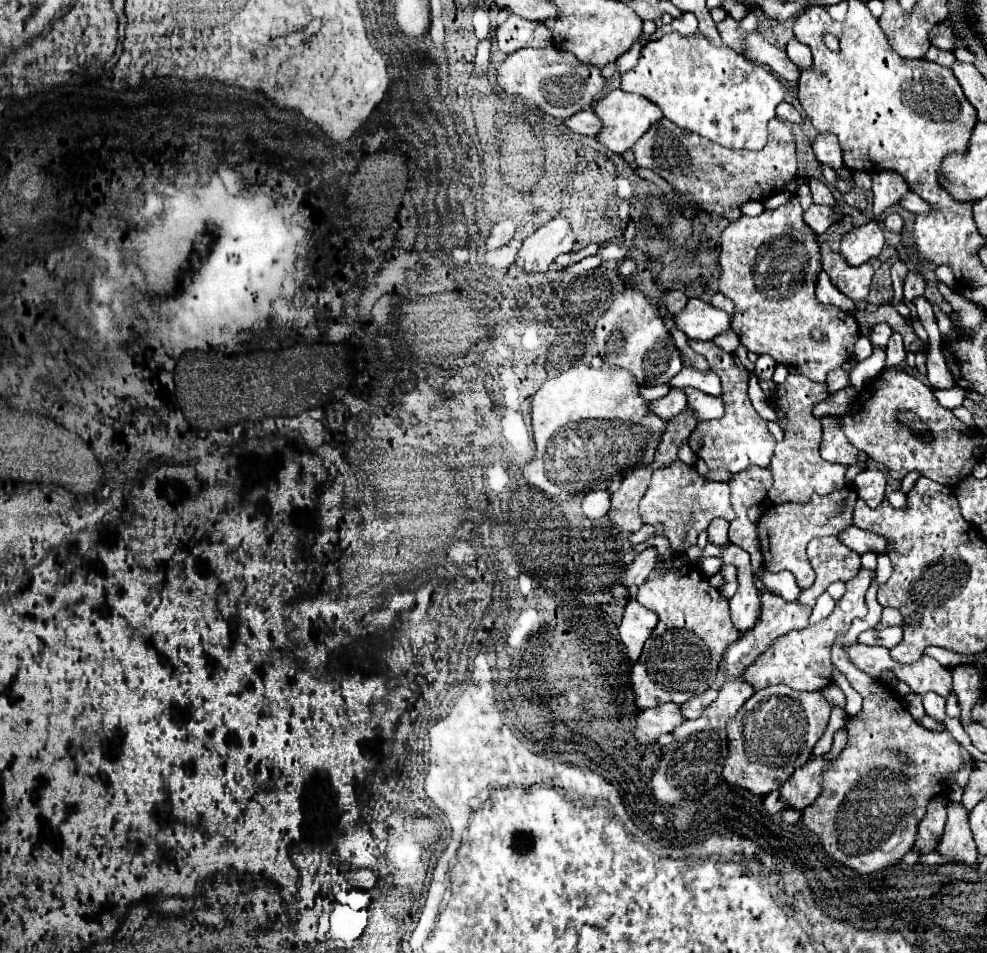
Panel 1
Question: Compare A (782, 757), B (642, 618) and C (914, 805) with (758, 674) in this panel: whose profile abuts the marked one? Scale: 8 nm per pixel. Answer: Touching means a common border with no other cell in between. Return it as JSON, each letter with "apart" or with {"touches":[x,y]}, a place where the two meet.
{"A":{"touches":[787,686]},"B":"apart","C":{"touches":[852,622]}}

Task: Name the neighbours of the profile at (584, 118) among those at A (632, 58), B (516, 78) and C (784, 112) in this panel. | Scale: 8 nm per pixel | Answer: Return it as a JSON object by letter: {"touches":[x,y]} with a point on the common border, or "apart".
{"A":"apart","B":{"touches":[576,112]},"C":"apart"}

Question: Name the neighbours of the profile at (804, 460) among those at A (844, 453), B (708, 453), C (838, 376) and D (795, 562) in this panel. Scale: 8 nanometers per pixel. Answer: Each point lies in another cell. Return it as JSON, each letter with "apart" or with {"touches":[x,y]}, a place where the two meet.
{"A":{"touches":[819,451]},"B":{"touches":[773,454]},"C":{"touches":[826,388]},"D":{"touches":[809,499]}}

